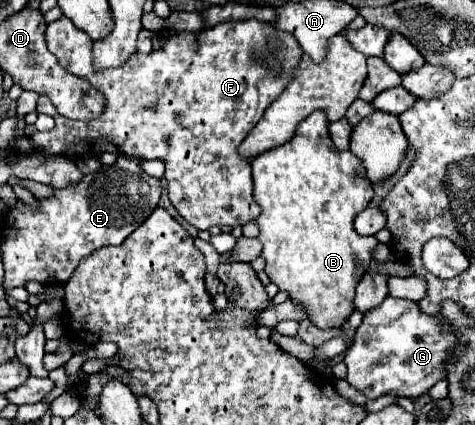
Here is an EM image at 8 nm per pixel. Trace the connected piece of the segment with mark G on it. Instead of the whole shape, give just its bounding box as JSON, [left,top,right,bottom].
[344,295,456,399]

